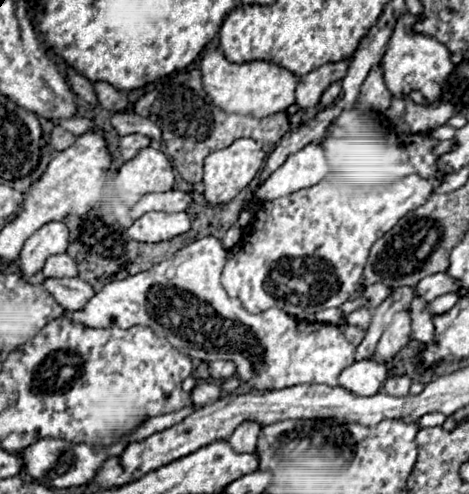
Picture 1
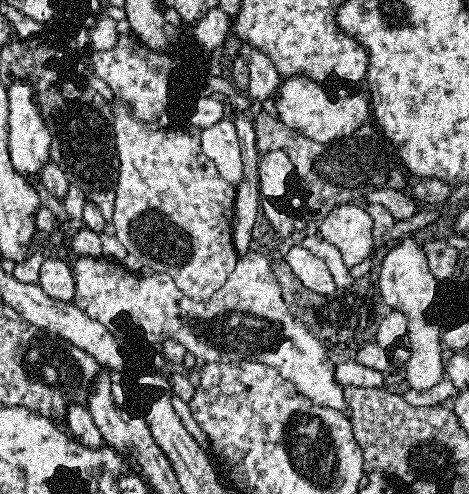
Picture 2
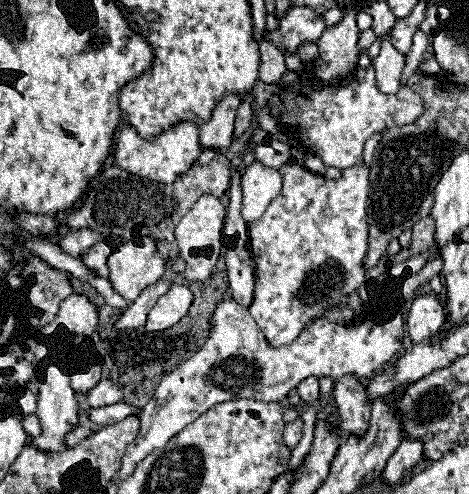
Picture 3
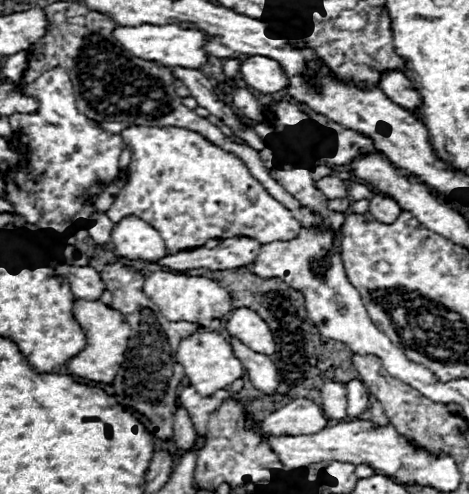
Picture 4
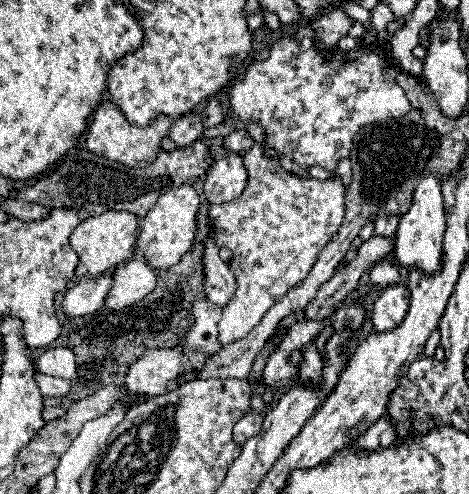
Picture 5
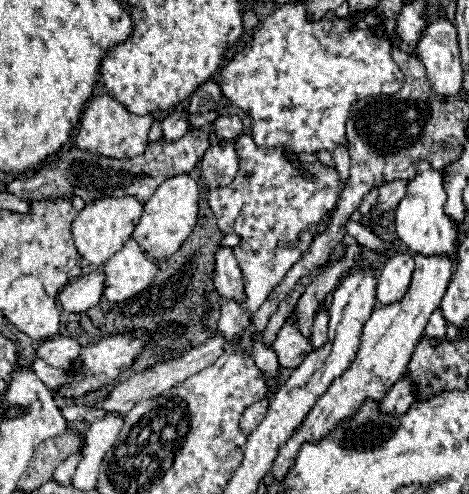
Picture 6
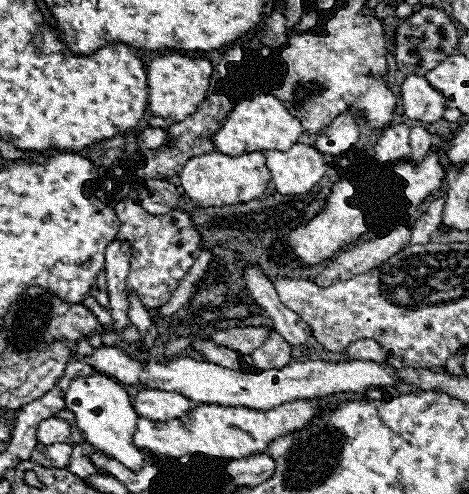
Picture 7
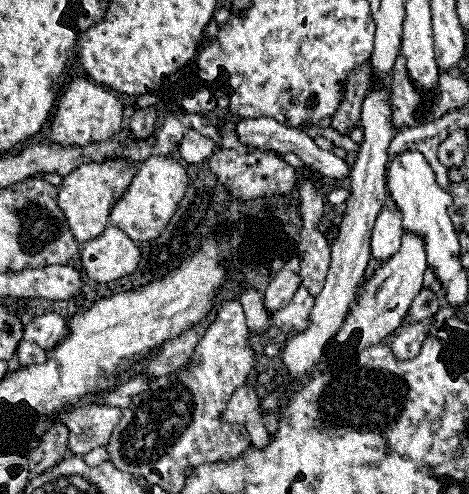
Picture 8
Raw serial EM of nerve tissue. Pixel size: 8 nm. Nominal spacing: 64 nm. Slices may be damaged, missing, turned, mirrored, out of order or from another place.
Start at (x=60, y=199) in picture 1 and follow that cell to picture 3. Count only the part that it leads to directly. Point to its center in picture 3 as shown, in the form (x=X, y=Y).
(x=58, y=408)

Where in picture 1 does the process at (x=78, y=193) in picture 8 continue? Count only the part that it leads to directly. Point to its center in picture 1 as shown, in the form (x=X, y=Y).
(x=151, y=171)

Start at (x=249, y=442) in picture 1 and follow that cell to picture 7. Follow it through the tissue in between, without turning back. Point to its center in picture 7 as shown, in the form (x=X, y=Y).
(x=204, y=347)

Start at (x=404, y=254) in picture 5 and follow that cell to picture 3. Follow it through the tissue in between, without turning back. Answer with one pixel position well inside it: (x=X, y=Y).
(x=454, y=194)

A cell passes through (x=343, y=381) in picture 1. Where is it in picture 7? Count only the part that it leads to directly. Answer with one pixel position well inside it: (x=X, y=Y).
(x=156, y=406)

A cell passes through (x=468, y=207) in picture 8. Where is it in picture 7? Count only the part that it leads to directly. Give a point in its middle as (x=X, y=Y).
(x=80, y=465)

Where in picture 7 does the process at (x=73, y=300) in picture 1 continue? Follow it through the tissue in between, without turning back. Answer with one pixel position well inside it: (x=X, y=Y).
(x=421, y=141)

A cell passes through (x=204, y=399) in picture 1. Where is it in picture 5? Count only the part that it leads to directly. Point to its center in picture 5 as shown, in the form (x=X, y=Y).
(x=249, y=427)

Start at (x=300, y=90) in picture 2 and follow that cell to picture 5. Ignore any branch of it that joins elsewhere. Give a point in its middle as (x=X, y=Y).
(x=111, y=135)

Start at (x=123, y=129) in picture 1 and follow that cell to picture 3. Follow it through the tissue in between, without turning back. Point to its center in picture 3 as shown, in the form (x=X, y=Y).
(x=75, y=242)

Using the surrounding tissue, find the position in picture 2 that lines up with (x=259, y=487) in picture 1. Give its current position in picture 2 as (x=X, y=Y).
(x=80, y=433)

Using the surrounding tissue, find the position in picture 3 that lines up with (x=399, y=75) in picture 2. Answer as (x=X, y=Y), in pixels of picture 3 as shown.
(x=86, y=113)

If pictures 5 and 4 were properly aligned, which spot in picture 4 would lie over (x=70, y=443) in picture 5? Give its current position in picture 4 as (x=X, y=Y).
(x=410, y=388)

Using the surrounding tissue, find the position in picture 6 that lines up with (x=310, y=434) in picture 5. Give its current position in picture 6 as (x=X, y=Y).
(x=322, y=413)

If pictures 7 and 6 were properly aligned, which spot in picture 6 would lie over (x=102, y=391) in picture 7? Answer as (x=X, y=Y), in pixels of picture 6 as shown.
(x=412, y=218)

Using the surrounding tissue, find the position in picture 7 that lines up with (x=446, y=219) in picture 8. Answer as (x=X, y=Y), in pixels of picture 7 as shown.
(x=118, y=451)

